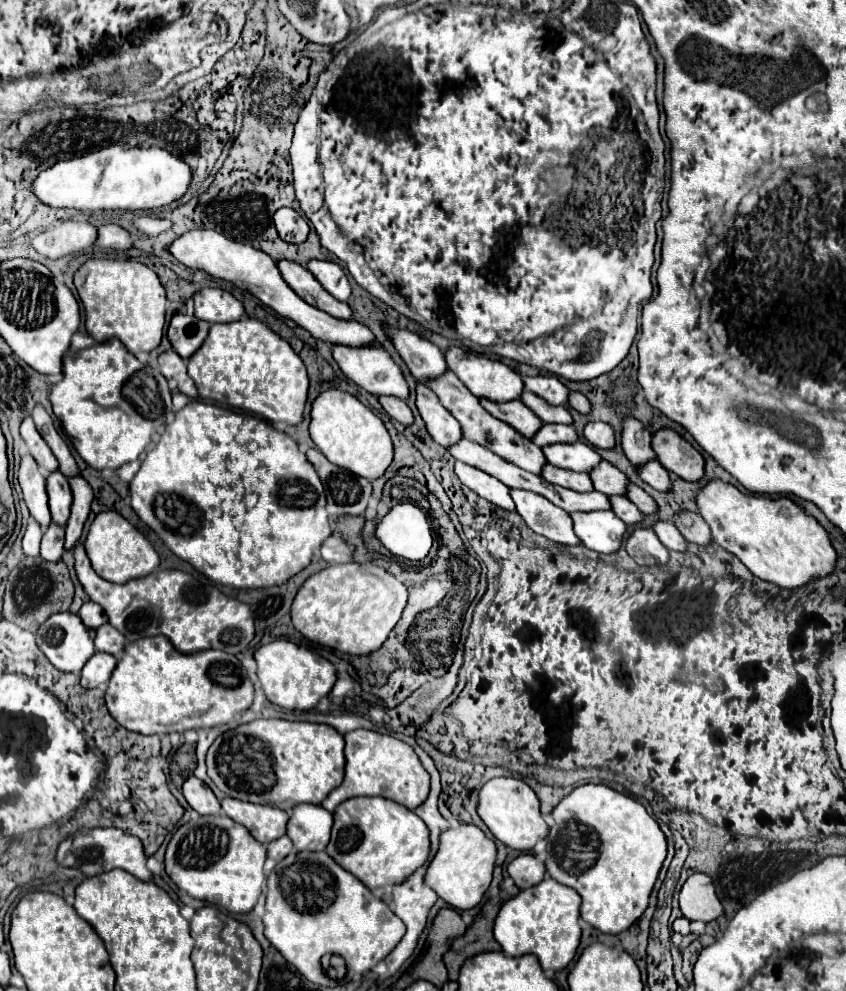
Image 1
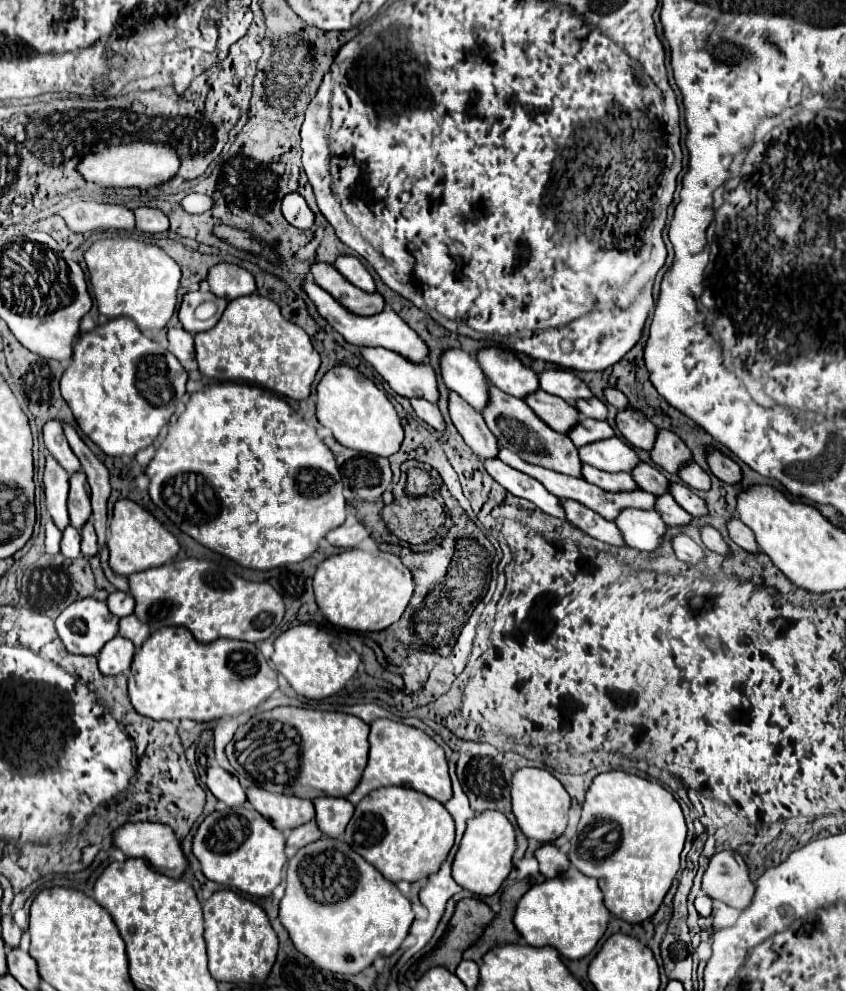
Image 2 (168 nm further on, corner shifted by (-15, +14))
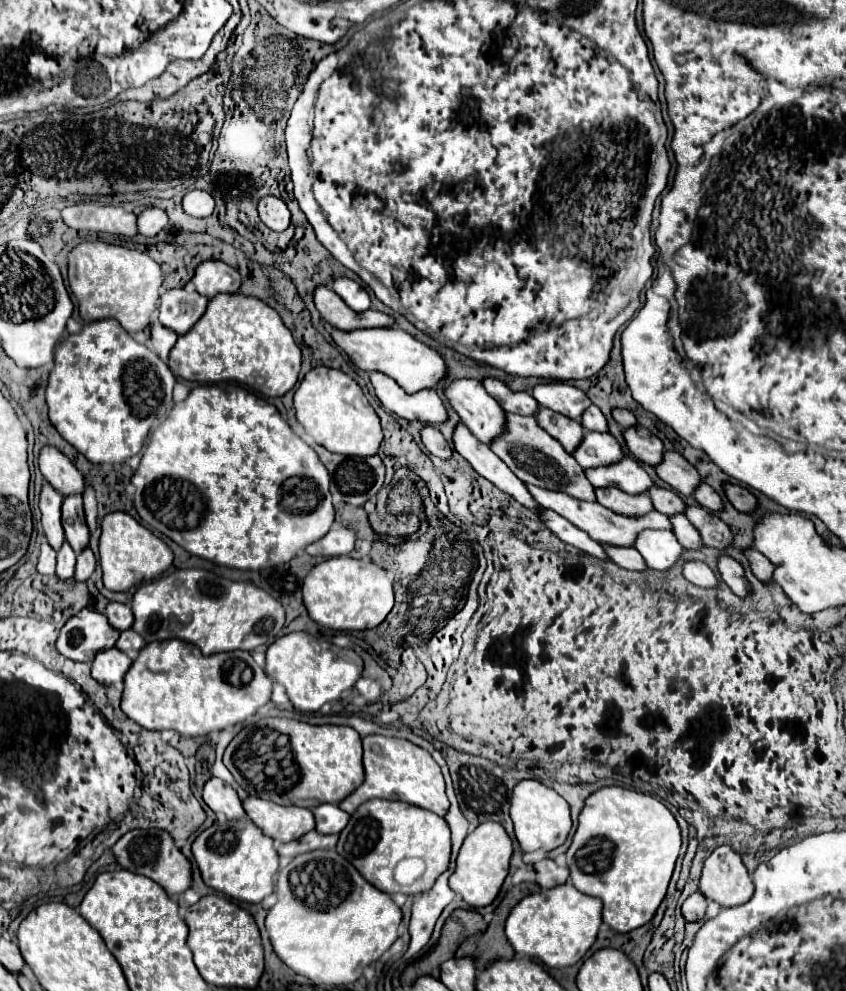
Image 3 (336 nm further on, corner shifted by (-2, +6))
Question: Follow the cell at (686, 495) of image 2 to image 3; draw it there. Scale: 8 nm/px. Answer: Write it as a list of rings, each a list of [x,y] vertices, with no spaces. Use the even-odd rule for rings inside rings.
[[[688,504],[682,512],[692,524],[694,528],[700,532],[700,538],[706,546],[714,546],[714,548],[726,548],[732,540],[730,528],[710,510],[698,506],[698,504]]]

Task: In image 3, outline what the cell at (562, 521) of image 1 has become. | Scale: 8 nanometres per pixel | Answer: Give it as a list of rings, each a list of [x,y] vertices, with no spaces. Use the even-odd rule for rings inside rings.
[[[602,546],[608,558],[612,558],[614,564],[626,568],[626,570],[644,570],[644,558],[638,554],[638,550],[632,548],[620,548],[620,546]]]

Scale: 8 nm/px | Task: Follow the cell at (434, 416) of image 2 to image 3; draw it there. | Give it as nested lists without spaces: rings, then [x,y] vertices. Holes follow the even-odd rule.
[[[424,424],[424,428],[420,430],[420,436],[422,436],[422,444],[426,446],[426,450],[430,454],[440,456],[440,458],[450,458],[452,446],[444,440],[444,436],[440,434],[438,428],[434,428],[430,424]]]

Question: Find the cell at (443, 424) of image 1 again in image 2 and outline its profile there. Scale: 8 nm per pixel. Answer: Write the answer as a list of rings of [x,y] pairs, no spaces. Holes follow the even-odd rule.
[[[449,394],[449,412],[455,428],[463,436],[465,444],[483,460],[497,458],[499,454],[499,442],[495,434],[487,428],[483,416],[471,408],[459,394]]]

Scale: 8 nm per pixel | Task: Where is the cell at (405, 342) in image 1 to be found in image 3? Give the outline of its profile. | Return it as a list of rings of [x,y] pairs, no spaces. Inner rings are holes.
[[[448,380],[444,386],[444,396],[468,430],[484,444],[490,444],[502,432],[504,410],[492,396],[488,396],[480,380]]]

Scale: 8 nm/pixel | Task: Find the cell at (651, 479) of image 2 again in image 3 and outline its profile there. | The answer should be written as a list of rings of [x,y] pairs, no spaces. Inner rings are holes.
[[[652,486],[652,488],[648,490],[648,496],[650,496],[654,508],[656,508],[658,512],[666,514],[666,516],[670,516],[670,514],[680,514],[680,512],[682,512],[682,506],[686,506],[684,500],[682,500],[676,492],[666,490],[666,488]]]

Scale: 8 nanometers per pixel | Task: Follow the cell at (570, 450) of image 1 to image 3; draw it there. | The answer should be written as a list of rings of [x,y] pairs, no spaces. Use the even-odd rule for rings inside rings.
[[[624,456],[614,464],[584,470],[584,474],[590,480],[590,484],[596,488],[616,486],[628,494],[648,492],[648,488],[654,486],[652,478],[646,474],[646,470],[632,456]]]

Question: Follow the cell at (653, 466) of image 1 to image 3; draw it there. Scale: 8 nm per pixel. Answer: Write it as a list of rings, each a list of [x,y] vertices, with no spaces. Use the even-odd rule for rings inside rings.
[[[698,484],[692,496],[694,496],[694,500],[696,500],[700,506],[704,506],[704,508],[708,508],[708,510],[712,510],[712,512],[722,510],[722,500],[720,500],[720,496],[718,496],[708,484]]]

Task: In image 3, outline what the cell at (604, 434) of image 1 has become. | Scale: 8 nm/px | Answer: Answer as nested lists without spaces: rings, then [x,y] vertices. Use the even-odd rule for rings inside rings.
[[[642,426],[624,428],[622,436],[624,436],[624,442],[626,442],[630,454],[638,462],[656,466],[662,460],[662,452],[664,452],[662,440],[658,436],[654,436],[654,434],[650,434],[646,428],[642,428]],[[654,442],[656,442],[656,448],[654,448]]]

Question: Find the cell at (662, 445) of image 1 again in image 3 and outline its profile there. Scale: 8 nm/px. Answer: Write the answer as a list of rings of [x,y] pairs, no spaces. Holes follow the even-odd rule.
[[[724,484],[724,494],[730,500],[730,504],[740,512],[752,512],[756,506],[756,498],[738,484]]]

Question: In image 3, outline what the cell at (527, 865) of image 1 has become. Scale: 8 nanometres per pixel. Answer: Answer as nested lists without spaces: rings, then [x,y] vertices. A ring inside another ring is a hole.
[[[550,858],[536,862],[534,870],[536,870],[536,882],[542,888],[554,888],[554,886],[564,884],[568,880],[568,868],[556,866],[556,862]]]

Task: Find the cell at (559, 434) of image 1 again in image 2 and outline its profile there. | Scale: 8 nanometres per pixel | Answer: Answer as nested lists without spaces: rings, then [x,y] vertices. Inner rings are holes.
[[[581,418],[579,424],[567,436],[579,448],[579,446],[585,446],[585,444],[591,444],[591,442],[599,442],[599,440],[605,440],[605,438],[613,438],[615,432],[613,432],[613,428],[605,420]]]

